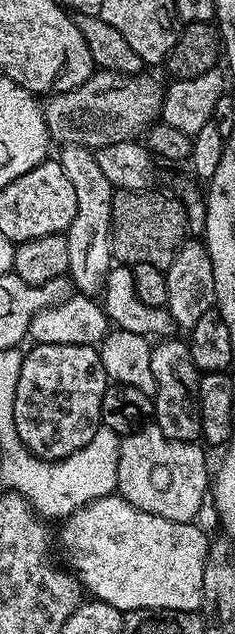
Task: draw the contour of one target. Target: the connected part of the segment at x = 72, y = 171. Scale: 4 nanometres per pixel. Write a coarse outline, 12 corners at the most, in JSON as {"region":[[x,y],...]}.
{"region":[[68,144],[56,156],[76,190],[64,235],[68,276],[101,293],[112,267],[115,188],[94,152]]}

